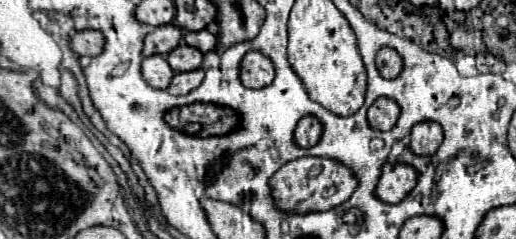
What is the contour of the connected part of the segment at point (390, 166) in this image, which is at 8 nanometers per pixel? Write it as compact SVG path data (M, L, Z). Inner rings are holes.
M385 163L375 195L385 203L399 203L417 183L417 171L405 163Z

